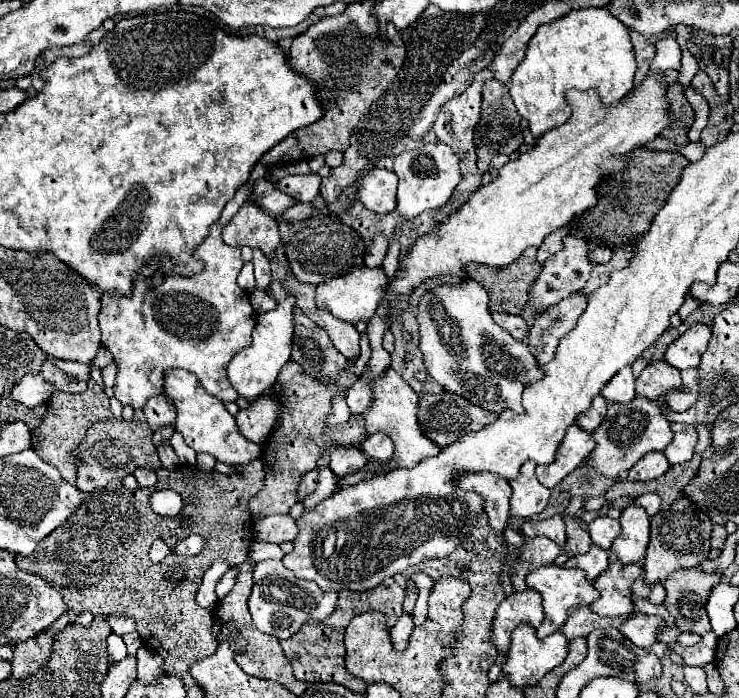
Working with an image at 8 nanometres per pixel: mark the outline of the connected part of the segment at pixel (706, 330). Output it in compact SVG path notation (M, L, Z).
M693 324L683 336L679 336L665 352L665 360L679 370L697 368L701 354L705 352L711 338L711 326Z

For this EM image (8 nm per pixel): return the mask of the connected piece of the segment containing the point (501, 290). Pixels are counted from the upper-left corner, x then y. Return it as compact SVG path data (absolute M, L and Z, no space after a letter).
M527 248L513 264L509 264L509 268L469 264L471 278L485 286L489 292L491 310L505 314L519 314L523 310L529 294L529 284L535 276L539 276L541 270L535 254L535 248Z

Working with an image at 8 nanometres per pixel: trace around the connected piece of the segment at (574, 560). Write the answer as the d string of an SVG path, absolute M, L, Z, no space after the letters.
M593 544L589 548L589 552L571 556L563 566L565 568L581 568L581 570L585 570L589 580L595 580L597 576L601 576L601 572L605 572L605 568L609 568L609 558L603 548L597 548Z

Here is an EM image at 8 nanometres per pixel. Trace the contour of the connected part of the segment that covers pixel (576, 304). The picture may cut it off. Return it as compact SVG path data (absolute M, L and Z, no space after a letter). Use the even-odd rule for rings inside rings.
M577 292L561 300L561 304L549 308L547 310L549 318L543 320L543 316L537 316L533 328L529 330L527 346L529 350L533 350L533 356L539 366L547 364L553 358L559 340L575 326L577 318L585 310L585 304L587 304L585 296L579 296Z

